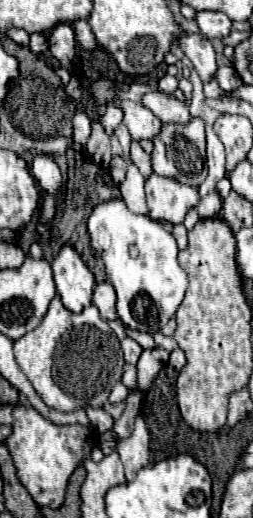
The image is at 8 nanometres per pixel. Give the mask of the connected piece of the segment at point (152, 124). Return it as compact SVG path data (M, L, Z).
M118 99L116 103L124 111L122 123L128 127L130 137L134 141L152 139L152 137L156 137L160 133L162 121L158 117L154 117L154 113L148 111L144 105L128 101L128 99Z

